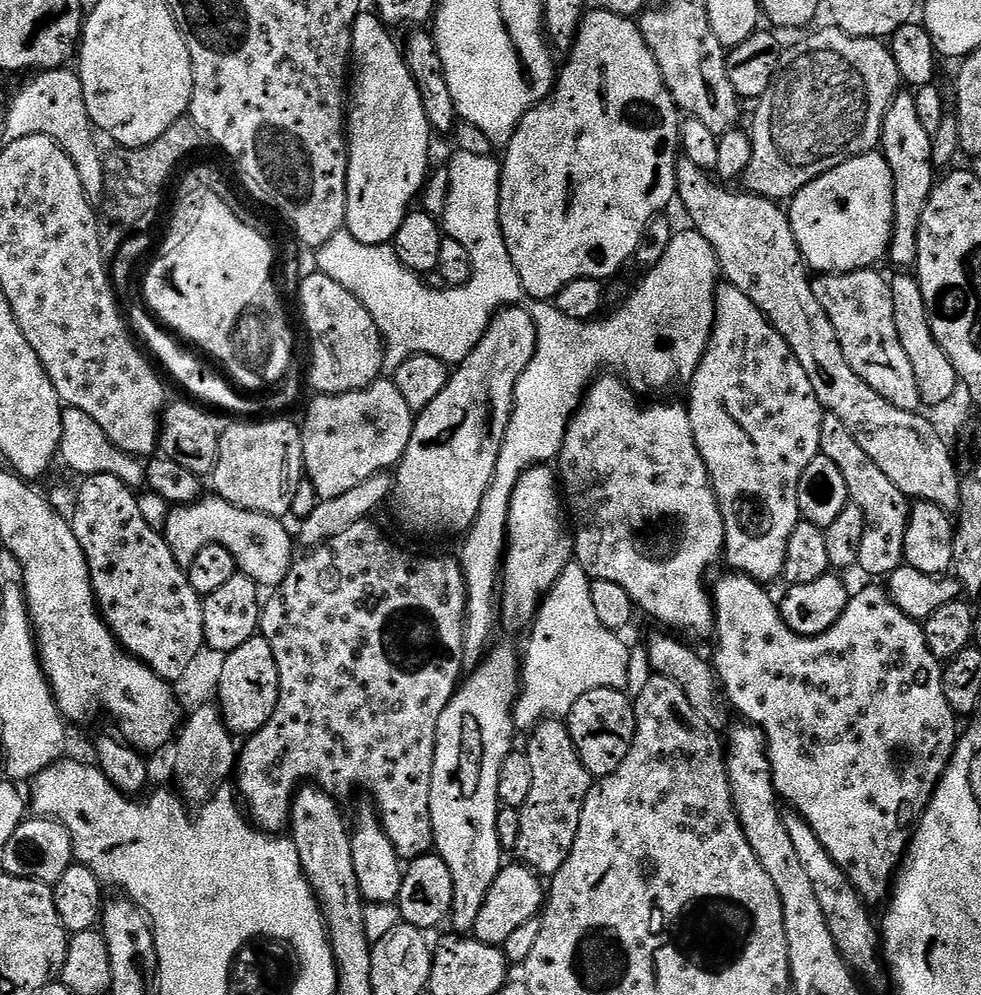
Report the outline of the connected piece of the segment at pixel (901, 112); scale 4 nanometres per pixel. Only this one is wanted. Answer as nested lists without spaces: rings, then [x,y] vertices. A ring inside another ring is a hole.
[[[911,91],[897,92],[886,110],[880,148],[894,178],[894,222],[887,259],[893,260],[900,267],[897,269],[908,270],[915,265],[918,258],[918,230],[922,222],[922,210],[926,210],[926,202],[938,179],[932,166],[932,133],[922,127],[916,98]]]

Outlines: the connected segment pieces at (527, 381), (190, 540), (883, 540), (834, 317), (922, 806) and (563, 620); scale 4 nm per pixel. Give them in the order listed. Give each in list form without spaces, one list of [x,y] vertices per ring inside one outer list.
[[[677,231],[673,235],[670,246],[666,246],[666,254],[662,254],[662,262],[643,273],[644,281],[625,298],[624,305],[608,317],[605,315],[594,320],[566,318],[555,303],[536,302],[531,305],[532,321],[536,327],[534,356],[516,383],[512,417],[506,426],[502,450],[498,450],[494,478],[490,478],[486,494],[482,494],[478,518],[474,518],[472,527],[463,537],[464,549],[458,552],[460,569],[468,583],[464,650],[469,657],[479,657],[485,651],[484,643],[492,632],[498,573],[506,555],[508,515],[514,486],[526,470],[559,457],[568,423],[592,381],[601,375],[600,367],[622,374],[633,392],[643,394],[660,392],[670,387],[679,376],[691,377],[702,362],[716,317],[718,265],[710,242],[706,242],[698,231],[687,231]]]
[[[208,495],[194,501],[193,504],[181,504],[169,511],[162,535],[174,558],[179,564],[186,566],[194,562],[194,554],[198,554],[202,546],[221,544],[226,546],[226,550],[230,550],[230,554],[234,554],[237,569],[243,575],[249,576],[257,586],[263,586],[265,589],[268,587],[268,590],[275,589],[276,585],[286,578],[294,563],[294,536],[293,533],[292,536],[288,533],[285,521],[261,512],[239,508],[226,502],[221,496]]]
[[[825,412],[822,418],[822,434],[820,435],[820,455],[830,458],[838,470],[842,470],[842,479],[846,482],[846,490],[851,503],[862,510],[862,518],[866,518],[862,546],[856,559],[859,571],[868,576],[886,578],[894,570],[904,564],[904,543],[908,529],[910,501],[907,496],[878,470],[877,464],[858,446],[854,434],[850,434],[846,422],[835,416],[833,412]]]
[[[876,270],[859,272],[830,272],[820,274],[812,280],[814,298],[822,302],[822,310],[838,334],[842,354],[850,362],[850,370],[858,374],[886,402],[898,406],[898,410],[920,412],[922,405],[918,394],[918,382],[914,382],[914,370],[902,342],[898,342],[898,326],[894,326],[894,298],[892,285],[887,279],[876,273]]]
[[[728,574],[732,576],[724,576],[717,582],[716,588],[711,589],[712,602],[716,609],[716,626],[714,629],[714,641],[716,640],[716,660],[714,659],[714,667],[716,675],[720,681],[723,695],[726,697],[727,703],[732,704],[741,712],[743,719],[747,723],[754,724],[764,732],[764,739],[768,741],[768,762],[772,767],[772,781],[776,787],[776,795],[789,809],[795,810],[801,816],[806,818],[806,822],[810,826],[810,830],[814,830],[814,834],[818,834],[818,842],[822,842],[822,846],[826,846],[826,854],[830,854],[830,858],[834,858],[834,862],[838,862],[838,866],[846,874],[846,878],[850,878],[850,882],[854,886],[854,890],[858,890],[858,894],[869,905],[875,906],[880,899],[883,901],[889,895],[890,889],[894,883],[894,877],[899,873],[904,857],[908,850],[908,844],[912,841],[912,834],[916,824],[920,821],[920,816],[928,808],[932,795],[936,792],[936,787],[940,781],[940,777],[944,775],[948,764],[952,761],[952,751],[956,748],[958,739],[958,728],[956,732],[956,723],[958,717],[953,712],[950,702],[946,702],[944,691],[942,690],[942,678],[944,677],[944,669],[941,661],[934,658],[934,654],[930,654],[930,646],[926,646],[926,634],[924,633],[923,623],[914,618],[910,618],[906,614],[902,614],[902,610],[898,610],[898,606],[894,606],[894,602],[888,596],[887,587],[880,588],[864,588],[861,592],[853,591],[848,597],[848,605],[842,614],[842,618],[838,618],[838,622],[834,622],[834,626],[830,626],[830,630],[826,630],[817,636],[799,636],[794,630],[790,630],[790,626],[786,626],[786,622],[780,617],[780,610],[775,599],[768,597],[768,592],[763,583],[759,580],[752,580],[749,576],[743,574]]]
[[[573,562],[544,597],[530,625],[532,637],[522,648],[520,695],[514,705],[517,729],[531,730],[545,718],[566,718],[574,702],[590,690],[629,687],[628,648],[617,633],[602,626],[590,599],[591,585],[586,570]]]

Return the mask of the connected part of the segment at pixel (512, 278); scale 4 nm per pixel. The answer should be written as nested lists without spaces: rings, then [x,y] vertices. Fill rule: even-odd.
[[[457,151],[455,155],[448,164],[448,197],[444,200],[442,228],[447,239],[462,242],[462,246],[466,246],[466,254],[470,254],[472,273],[467,282],[431,288],[396,257],[395,247],[363,244],[346,230],[334,234],[334,238],[330,238],[330,242],[326,242],[315,253],[315,267],[334,278],[338,286],[346,286],[346,290],[350,290],[350,294],[354,294],[354,298],[358,298],[358,302],[362,302],[362,306],[370,310],[370,318],[374,318],[380,337],[384,339],[384,372],[388,374],[396,373],[402,362],[412,356],[433,356],[449,366],[455,365],[461,358],[468,356],[474,346],[478,346],[482,334],[488,329],[488,323],[501,311],[502,306],[519,305],[520,299],[525,299],[526,296],[500,229],[501,161],[495,155],[466,154],[462,151]]]

